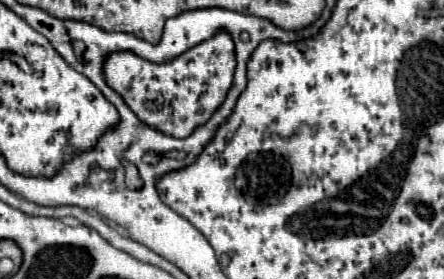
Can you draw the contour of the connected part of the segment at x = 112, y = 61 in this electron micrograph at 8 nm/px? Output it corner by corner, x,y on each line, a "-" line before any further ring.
217,33
177,59
161,65
145,61
131,51
115,51
103,61
105,83
123,97
145,125
173,137
187,137
213,115
231,87
233,69
235,49
227,33

